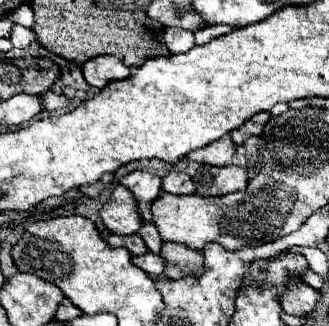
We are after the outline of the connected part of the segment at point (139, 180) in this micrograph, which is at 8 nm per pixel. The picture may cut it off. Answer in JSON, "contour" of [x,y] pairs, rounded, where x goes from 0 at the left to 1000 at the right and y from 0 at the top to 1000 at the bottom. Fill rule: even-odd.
{"contour":[[[410,521],[386,540],[368,546],[374,571],[392,571],[392,583],[410,595],[422,644],[429,644],[429,669],[435,675],[459,675],[459,620],[471,613],[471,601],[489,595],[489,546],[453,528],[429,528]]]}

